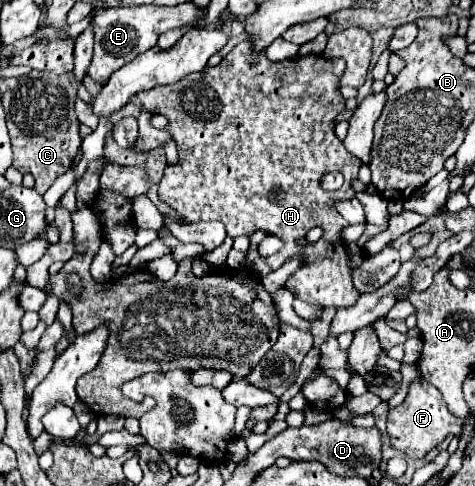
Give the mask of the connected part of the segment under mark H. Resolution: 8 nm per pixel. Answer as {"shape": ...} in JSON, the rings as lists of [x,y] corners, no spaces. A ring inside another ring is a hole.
{"shape":[[[245,39],[243,43],[235,45],[217,67],[205,67],[203,71],[191,73],[187,79],[175,85],[155,87],[137,95],[149,113],[165,115],[171,121],[167,131],[173,135],[181,157],[179,165],[167,165],[159,183],[159,197],[169,203],[187,223],[217,219],[225,225],[231,237],[253,235],[259,229],[281,237],[285,245],[275,253],[275,257],[271,257],[271,269],[281,267],[291,255],[303,253],[307,257],[307,265],[291,275],[285,283],[295,297],[307,303],[321,303],[325,307],[355,305],[359,291],[353,287],[349,259],[339,237],[341,229],[347,227],[347,221],[335,211],[337,201],[355,197],[351,181],[357,179],[357,171],[361,167],[361,161],[343,147],[343,141],[339,141],[333,131],[335,117],[345,111],[345,99],[339,91],[345,61],[325,59],[321,53],[271,61],[267,59],[265,51],[253,55],[255,51],[251,43],[251,39]],[[331,171],[339,171],[345,177],[343,187],[333,193],[323,191],[321,187],[323,175]],[[313,227],[323,229],[321,241],[301,249],[295,241],[305,237]]]}

